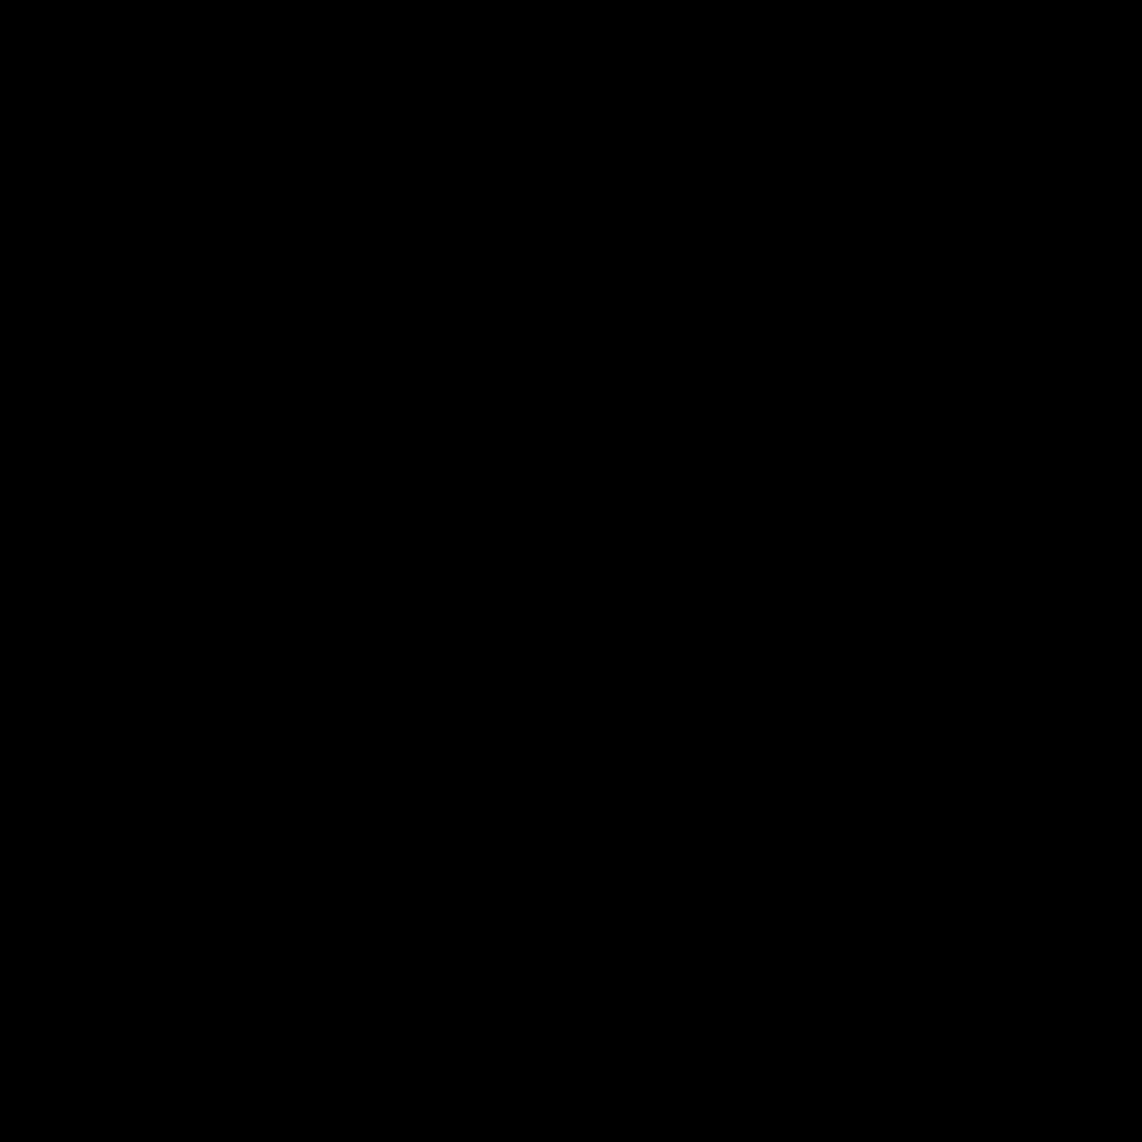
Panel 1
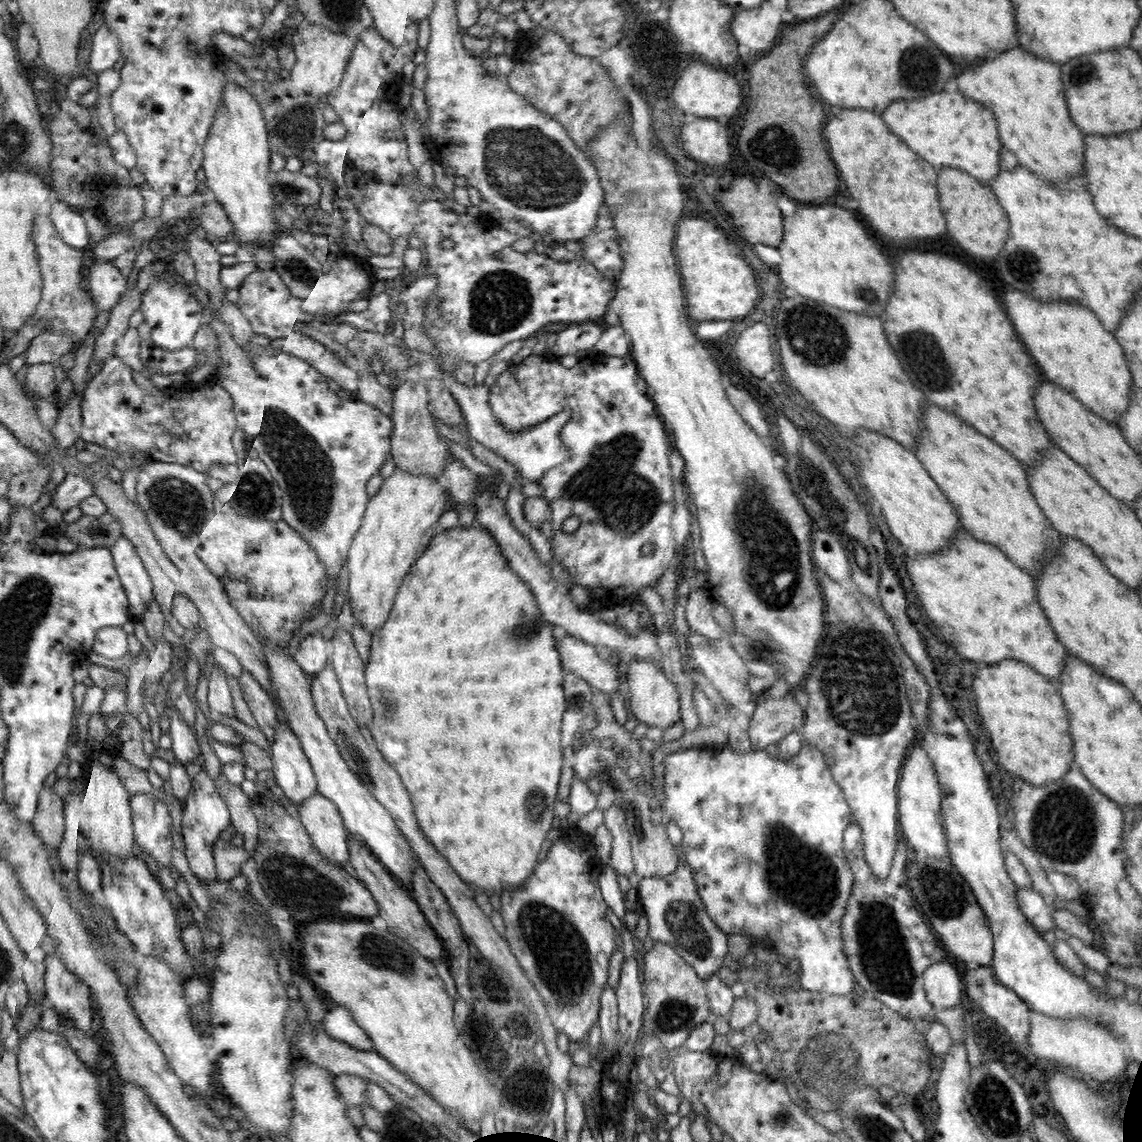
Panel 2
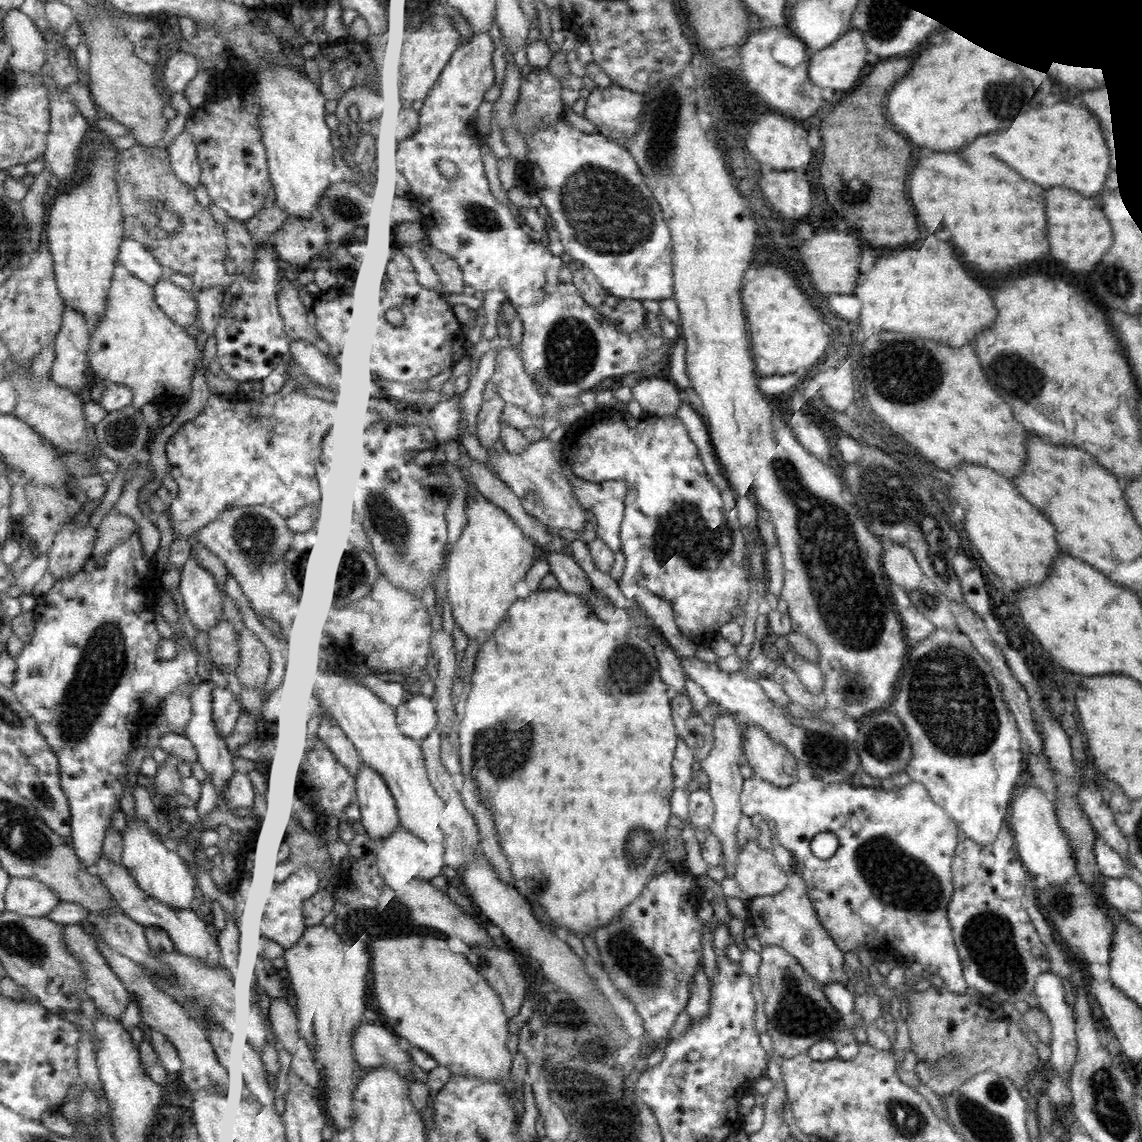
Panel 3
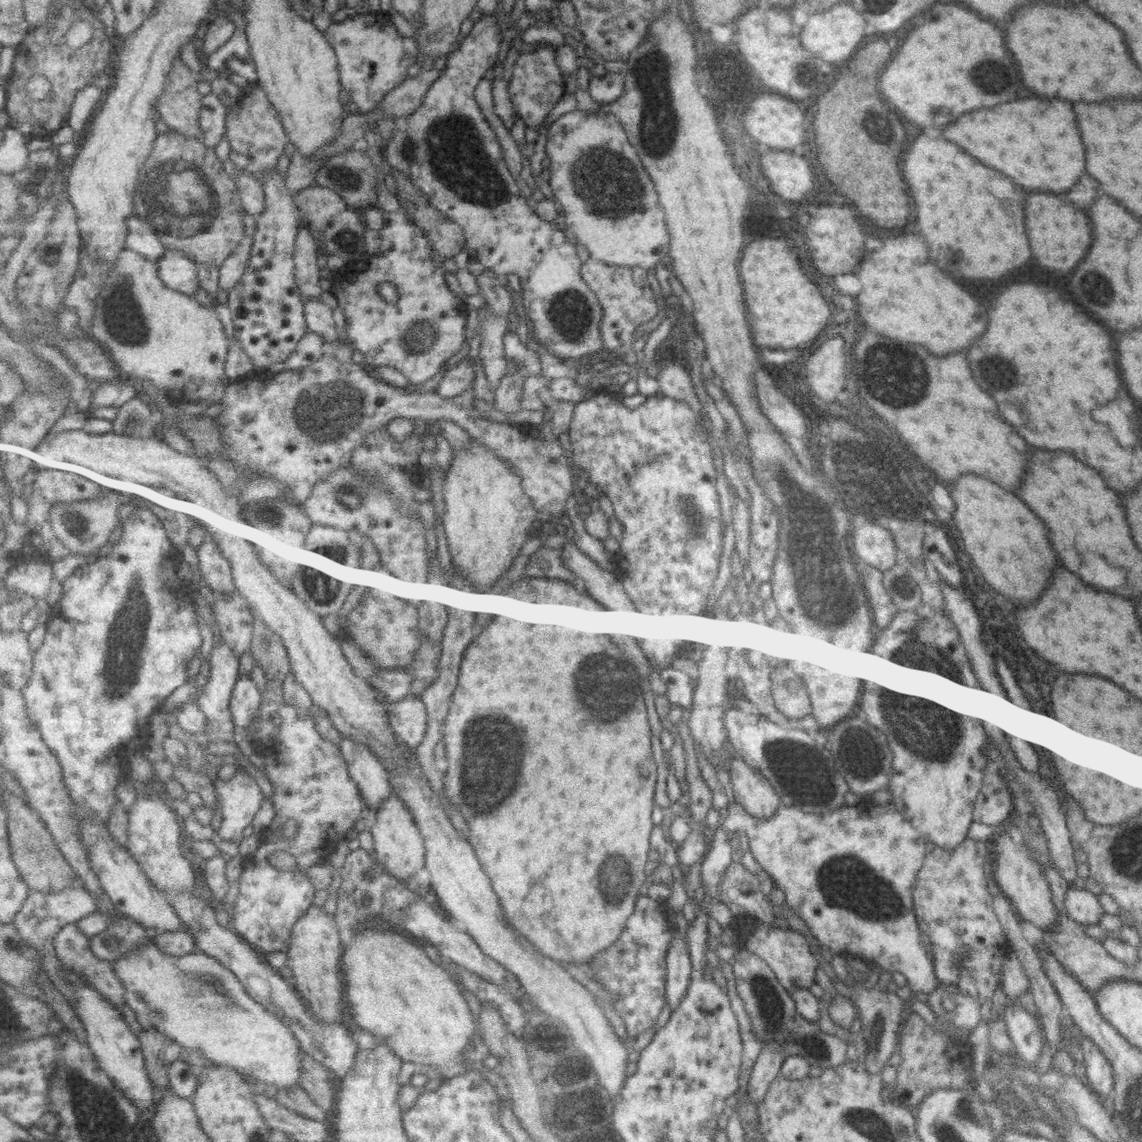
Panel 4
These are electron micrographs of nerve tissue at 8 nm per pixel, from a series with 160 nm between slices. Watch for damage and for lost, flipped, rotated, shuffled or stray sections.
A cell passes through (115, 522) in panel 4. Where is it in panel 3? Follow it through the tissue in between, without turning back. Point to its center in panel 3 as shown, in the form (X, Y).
(74, 549)

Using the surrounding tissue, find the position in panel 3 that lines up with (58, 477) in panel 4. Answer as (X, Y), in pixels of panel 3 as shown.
(44, 481)

